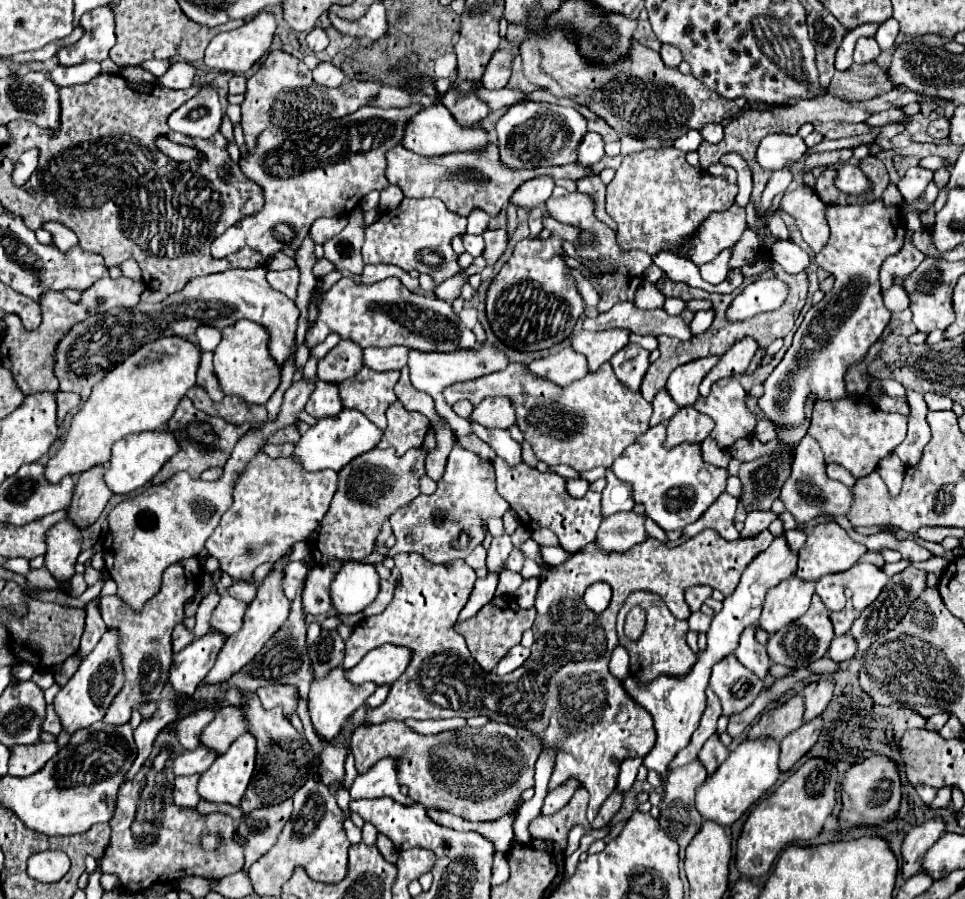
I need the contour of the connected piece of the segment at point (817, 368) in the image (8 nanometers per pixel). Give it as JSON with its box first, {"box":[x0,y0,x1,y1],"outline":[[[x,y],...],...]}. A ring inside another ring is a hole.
{"box":[758,200,904,428],"outline":[[[882,200],[874,202],[864,202],[864,204],[838,204],[838,206],[828,206],[826,218],[830,224],[830,240],[828,246],[824,246],[822,252],[816,254],[816,262],[820,268],[828,270],[830,274],[836,276],[834,288],[814,304],[806,316],[804,322],[800,324],[798,332],[794,334],[794,342],[784,354],[782,362],[774,368],[774,372],[762,382],[764,394],[758,400],[758,406],[762,414],[780,428],[798,428],[806,420],[806,402],[808,396],[814,394],[816,400],[826,400],[826,402],[836,402],[842,398],[848,398],[846,392],[846,380],[844,374],[848,372],[850,366],[862,362],[870,350],[870,346],[880,338],[884,328],[890,322],[890,310],[884,308],[882,304],[882,288],[880,288],[880,266],[886,256],[896,254],[902,248],[904,242],[904,220],[898,208],[886,208]]]}

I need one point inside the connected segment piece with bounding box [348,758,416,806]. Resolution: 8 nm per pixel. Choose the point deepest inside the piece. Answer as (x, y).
(381, 780)

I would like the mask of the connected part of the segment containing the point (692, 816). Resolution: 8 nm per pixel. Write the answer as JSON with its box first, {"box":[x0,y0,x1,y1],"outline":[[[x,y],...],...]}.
{"box":[658,760,708,860],"outline":[[[694,760],[688,766],[670,770],[666,784],[664,784],[664,798],[660,802],[658,822],[660,822],[662,830],[680,844],[680,860],[684,860],[684,850],[688,848],[688,844],[692,842],[692,838],[698,834],[698,830],[702,826],[702,816],[700,816],[700,812],[696,812],[696,804],[694,804],[694,794],[696,794],[696,788],[700,788],[700,784],[704,784],[706,778],[708,778],[708,774],[706,774],[704,766],[698,760]]]}

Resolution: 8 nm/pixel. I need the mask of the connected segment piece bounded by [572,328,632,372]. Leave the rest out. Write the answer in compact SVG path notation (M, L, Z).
M624 328L580 332L572 338L572 348L588 358L588 368L590 368L590 372L594 372L628 344L630 334L632 332L624 330Z

